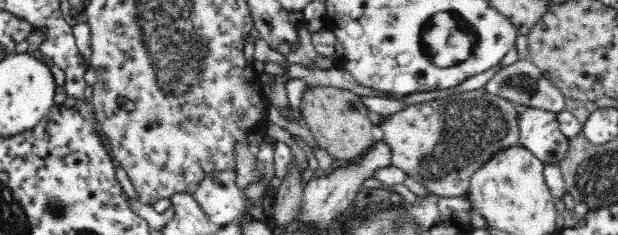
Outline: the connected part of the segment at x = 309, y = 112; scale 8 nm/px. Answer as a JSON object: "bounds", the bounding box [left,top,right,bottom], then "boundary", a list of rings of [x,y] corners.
{"bounds":[299,86,378,161],"boundary":[[[333,86],[307,88],[299,109],[303,116],[303,125],[309,126],[318,145],[335,159],[355,161],[365,154],[365,150],[378,142],[373,136],[375,125],[369,117],[370,110],[361,101],[361,97],[350,90]]]}

